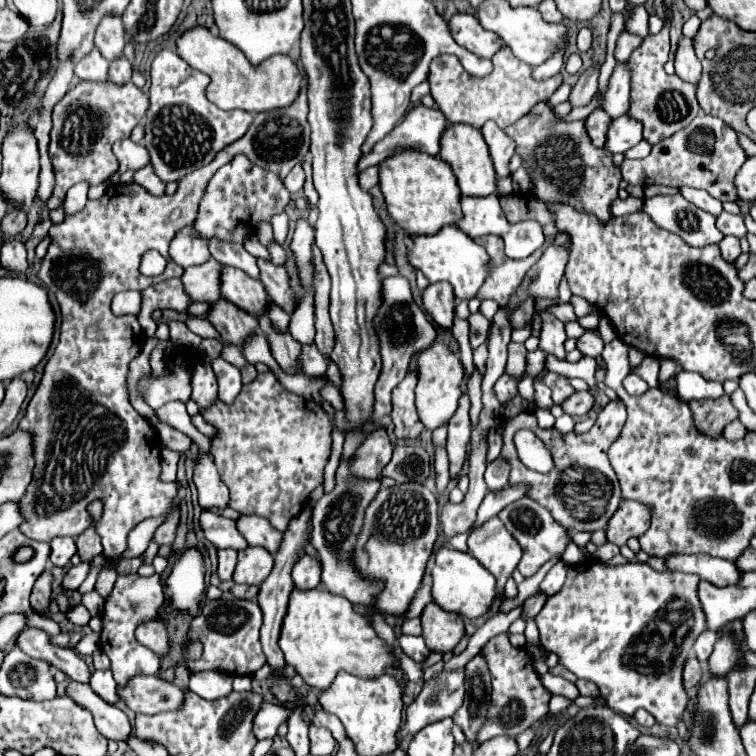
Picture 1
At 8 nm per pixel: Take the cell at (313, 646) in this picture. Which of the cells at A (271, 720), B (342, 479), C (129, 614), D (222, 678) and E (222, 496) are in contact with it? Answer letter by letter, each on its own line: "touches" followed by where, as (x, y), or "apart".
A: apart
B: touches (337, 594)
C: apart
D: apart
E: apart

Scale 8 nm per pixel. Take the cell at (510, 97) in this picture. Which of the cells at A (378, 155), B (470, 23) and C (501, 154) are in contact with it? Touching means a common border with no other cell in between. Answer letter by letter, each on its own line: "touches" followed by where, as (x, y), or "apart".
A: touches (442, 113)
B: touches (496, 51)
C: touches (492, 122)

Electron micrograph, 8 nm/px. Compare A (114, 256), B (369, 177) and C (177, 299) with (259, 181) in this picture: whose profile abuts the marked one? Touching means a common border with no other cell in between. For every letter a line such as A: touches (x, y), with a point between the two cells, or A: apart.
A: touches (227, 163)
B: apart
C: apart

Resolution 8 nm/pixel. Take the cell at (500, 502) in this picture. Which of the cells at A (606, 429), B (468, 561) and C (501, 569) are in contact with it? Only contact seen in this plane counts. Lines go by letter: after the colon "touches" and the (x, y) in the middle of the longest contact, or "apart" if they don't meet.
A: touches (524, 484)
B: apart
C: touches (485, 520)

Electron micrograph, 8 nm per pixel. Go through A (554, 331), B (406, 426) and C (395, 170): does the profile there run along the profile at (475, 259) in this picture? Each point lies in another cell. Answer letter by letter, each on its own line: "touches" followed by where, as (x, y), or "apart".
A: apart
B: apart
C: touches (432, 232)

